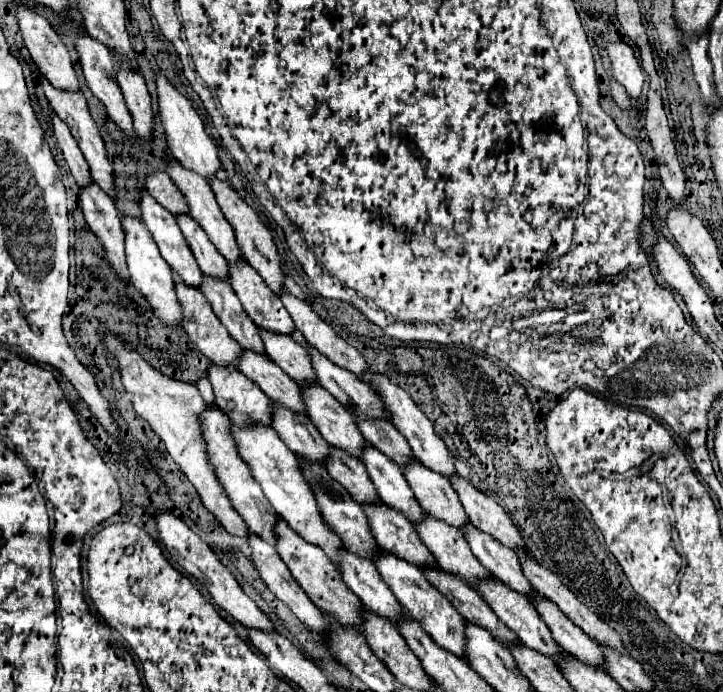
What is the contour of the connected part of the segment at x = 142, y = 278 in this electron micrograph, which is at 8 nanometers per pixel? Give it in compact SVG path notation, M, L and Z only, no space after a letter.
M123 214L121 226L125 232L125 256L127 256L127 268L129 268L129 276L131 276L133 286L149 300L151 308L155 310L155 314L165 324L179 324L181 322L181 310L179 310L179 302L175 296L175 284L171 278L171 268L167 268L167 262L163 260L163 256L159 256L159 248L157 248L155 240L151 238L151 234L147 232L145 224L139 218Z

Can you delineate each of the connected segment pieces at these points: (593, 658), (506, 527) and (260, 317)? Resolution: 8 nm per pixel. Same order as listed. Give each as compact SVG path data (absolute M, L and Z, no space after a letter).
M533 592L531 604L539 612L541 620L551 628L555 640L567 652L571 652L575 658L579 658L585 664L599 666L599 668L603 666L603 654L599 652L599 646L595 644L595 640L591 640L577 624L573 624L559 608L555 608L555 604L551 604L551 600L547 600L539 592Z
M451 476L451 486L455 488L467 518L481 528L483 532L495 536L501 544L505 544L507 548L515 548L515 546L525 546L519 530L515 528L515 524L511 522L509 514L505 514L503 506L499 506L493 498L489 498L487 494L483 494L481 490L477 490L471 482L467 482L463 476Z
M245 258L239 260L239 264L229 264L229 268L231 286L239 296L249 318L265 330L291 334L295 330L295 324L289 312L283 308L281 298L275 292L271 292L267 284L263 284L259 272L255 272Z

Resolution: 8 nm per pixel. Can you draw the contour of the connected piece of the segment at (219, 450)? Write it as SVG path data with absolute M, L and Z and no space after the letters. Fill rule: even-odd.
M205 410L199 414L199 422L203 424L203 444L205 444L205 452L207 452L207 460L209 464L213 464L215 468L215 476L219 480L219 484L223 486L223 490L227 492L233 508L237 510L237 514L245 520L245 524L251 528L251 532L255 532L257 536L261 536L263 540L267 540L269 544L275 542L275 534L273 534L273 524L277 520L275 510L271 508L269 500L263 496L261 486L255 482L255 478L251 476L247 464L241 460L235 442L229 436L229 424L227 418L217 412L217 410Z

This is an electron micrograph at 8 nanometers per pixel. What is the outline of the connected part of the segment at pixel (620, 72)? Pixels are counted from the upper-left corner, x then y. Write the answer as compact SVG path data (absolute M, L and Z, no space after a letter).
M619 40L613 44L607 44L607 52L609 52L611 64L613 64L613 74L615 74L617 82L625 86L627 94L633 100L639 98L643 82L645 82L645 74L643 74L639 58L635 56L633 46Z

